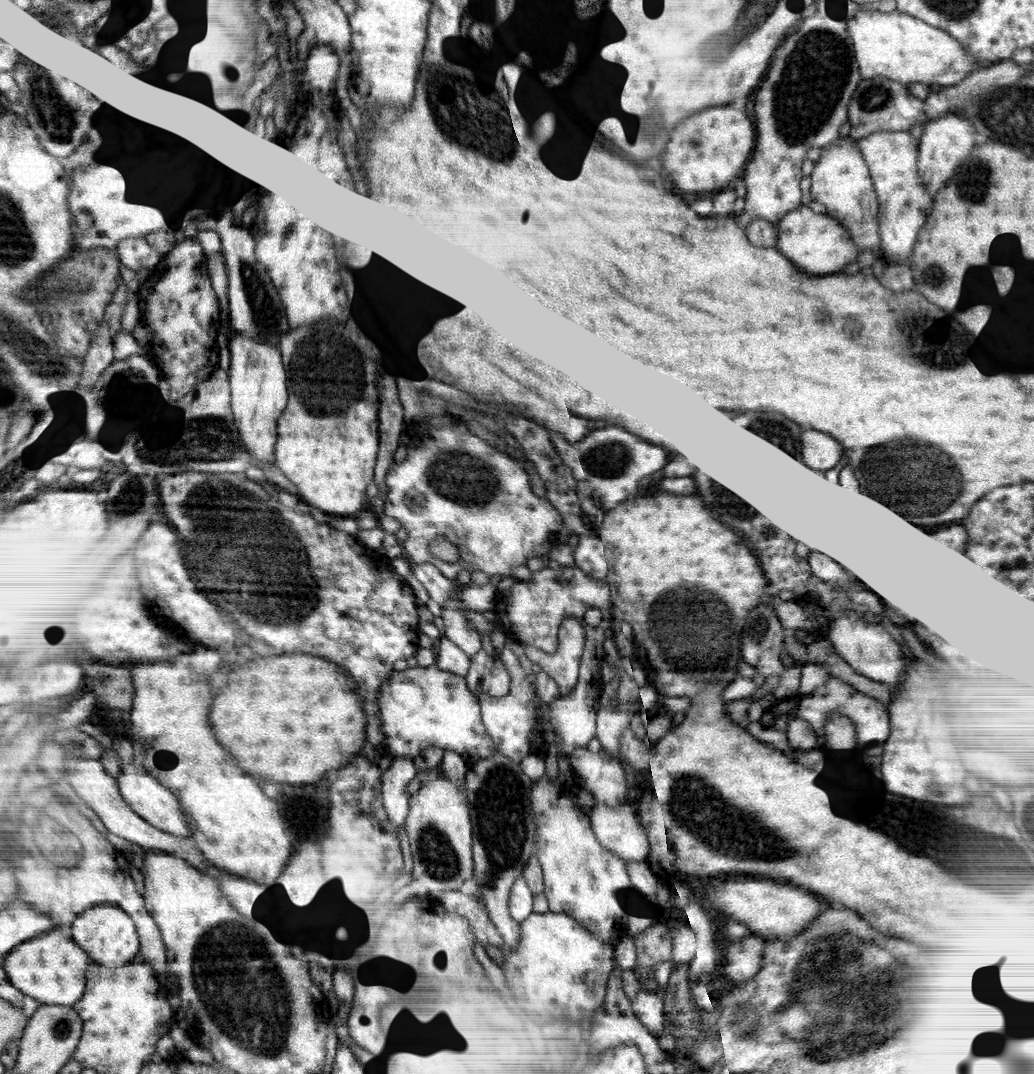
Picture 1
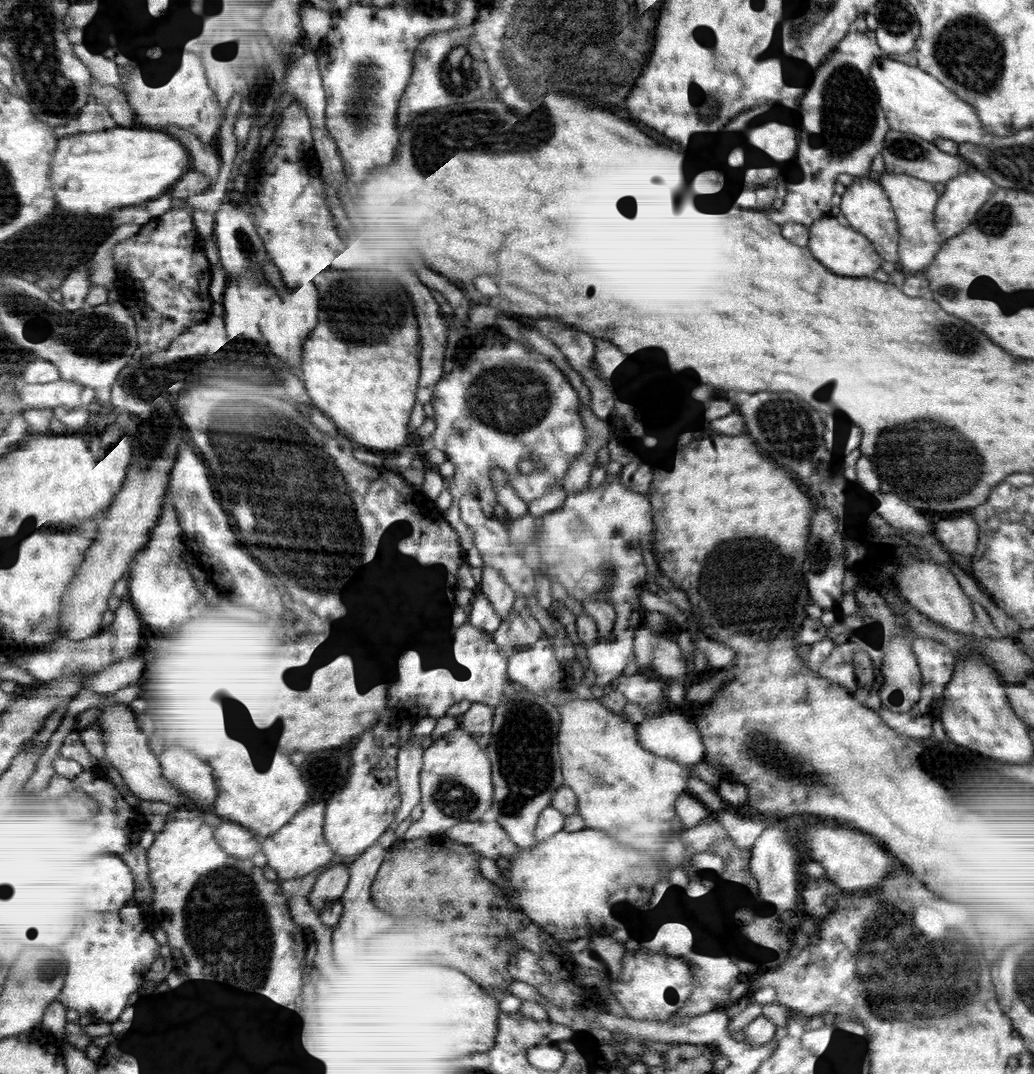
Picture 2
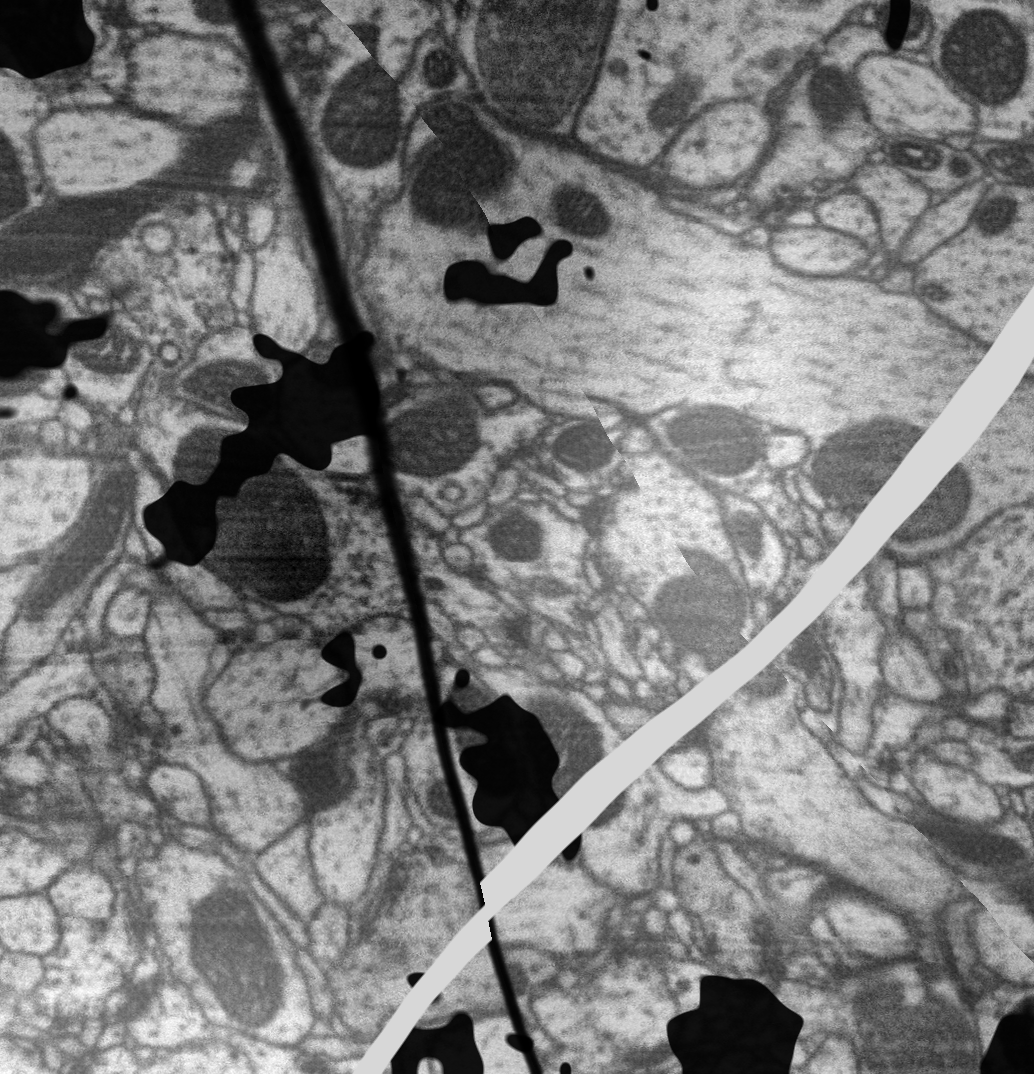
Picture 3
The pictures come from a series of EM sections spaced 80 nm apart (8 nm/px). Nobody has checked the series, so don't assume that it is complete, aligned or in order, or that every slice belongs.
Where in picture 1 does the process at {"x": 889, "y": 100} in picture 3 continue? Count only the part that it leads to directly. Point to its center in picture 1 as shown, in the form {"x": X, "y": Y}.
{"x": 891, "y": 44}

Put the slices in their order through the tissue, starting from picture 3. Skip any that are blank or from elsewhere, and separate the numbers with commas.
3, 2, 1

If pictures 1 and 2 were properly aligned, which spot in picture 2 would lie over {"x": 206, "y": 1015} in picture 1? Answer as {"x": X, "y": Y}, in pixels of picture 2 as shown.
{"x": 191, "y": 951}

